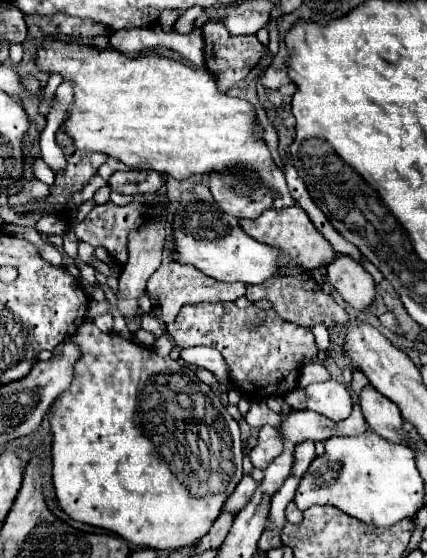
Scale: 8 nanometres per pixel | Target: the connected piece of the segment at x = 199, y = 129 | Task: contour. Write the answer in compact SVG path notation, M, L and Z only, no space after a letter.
M51 41L37 50L37 65L47 73L61 73L63 79L75 83L73 113L63 129L73 137L73 143L83 151L101 151L129 165L131 169L155 169L171 175L173 179L189 179L203 173L223 173L231 167L243 167L257 175L265 187L275 193L273 209L295 205L291 197L283 169L273 161L267 143L263 141L263 127L255 117L255 107L237 97L229 97L217 91L217 85L209 71L191 69L181 61L173 61L159 55L145 55L129 59L115 49L93 49L87 45Z

